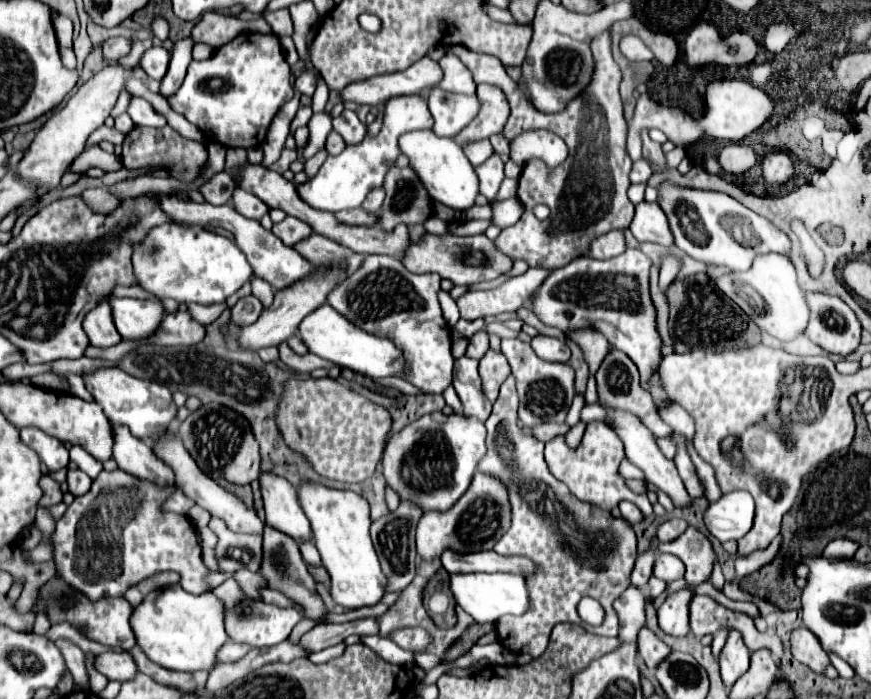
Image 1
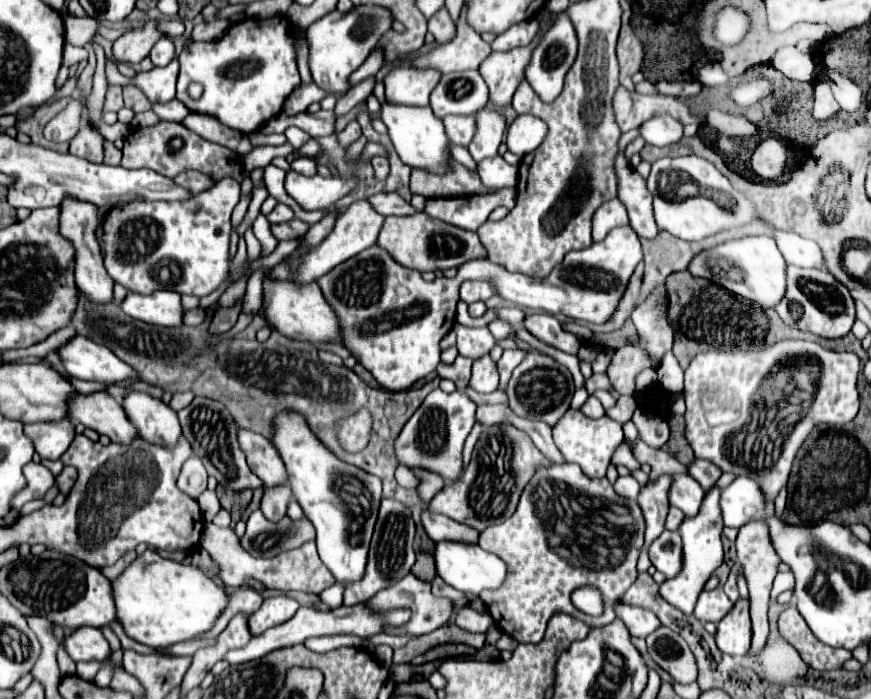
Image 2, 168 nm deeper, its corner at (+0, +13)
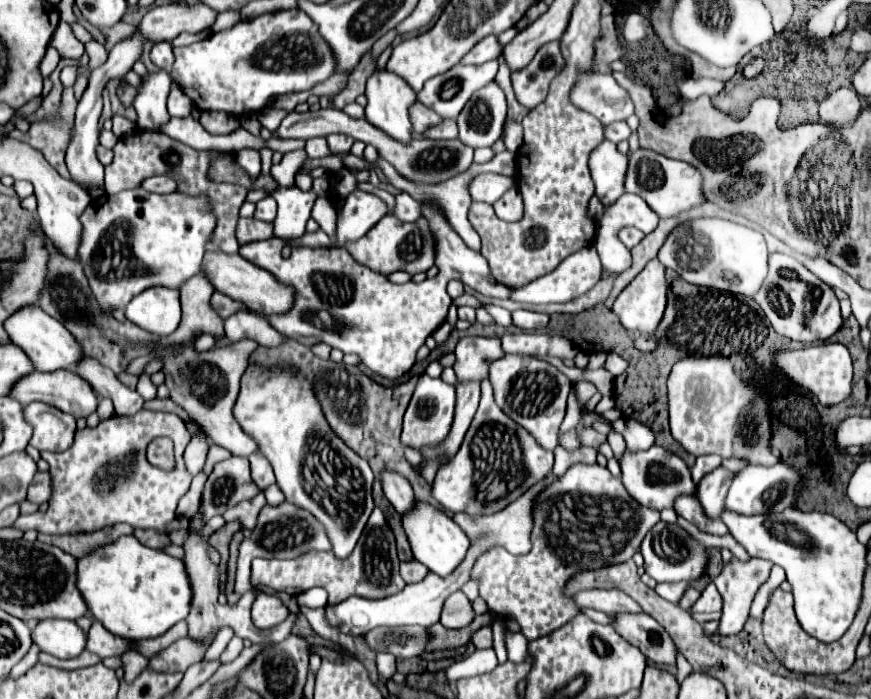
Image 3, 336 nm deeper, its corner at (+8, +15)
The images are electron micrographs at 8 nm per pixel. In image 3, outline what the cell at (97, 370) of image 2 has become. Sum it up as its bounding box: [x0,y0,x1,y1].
[3,304,83,372]

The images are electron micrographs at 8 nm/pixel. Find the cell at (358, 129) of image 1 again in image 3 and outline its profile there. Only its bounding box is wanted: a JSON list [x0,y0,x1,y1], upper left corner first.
[327,134,353,154]

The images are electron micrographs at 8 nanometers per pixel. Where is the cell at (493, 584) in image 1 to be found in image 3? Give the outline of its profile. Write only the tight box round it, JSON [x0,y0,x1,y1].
[401,500,469,576]

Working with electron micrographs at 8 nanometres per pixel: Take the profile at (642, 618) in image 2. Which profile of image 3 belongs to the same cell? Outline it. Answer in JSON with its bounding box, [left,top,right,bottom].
[573,588,639,614]

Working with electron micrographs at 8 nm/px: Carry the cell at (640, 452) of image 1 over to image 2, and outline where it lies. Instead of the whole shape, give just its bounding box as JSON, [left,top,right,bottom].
[669,474,705,516]

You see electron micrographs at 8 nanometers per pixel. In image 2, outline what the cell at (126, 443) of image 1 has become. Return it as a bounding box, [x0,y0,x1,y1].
[71,392,141,444]

